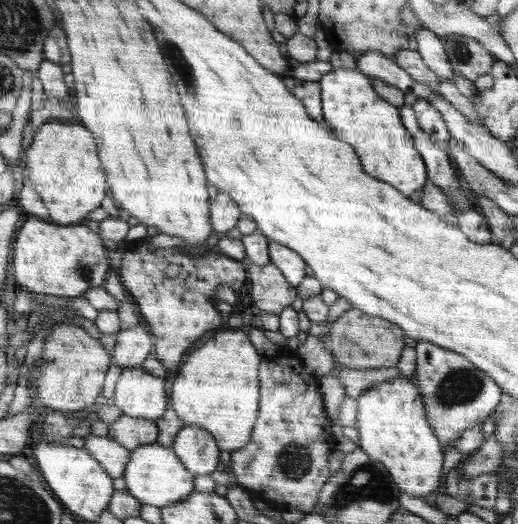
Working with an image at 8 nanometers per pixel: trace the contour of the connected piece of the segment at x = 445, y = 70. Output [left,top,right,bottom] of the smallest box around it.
[417,28,456,82]

